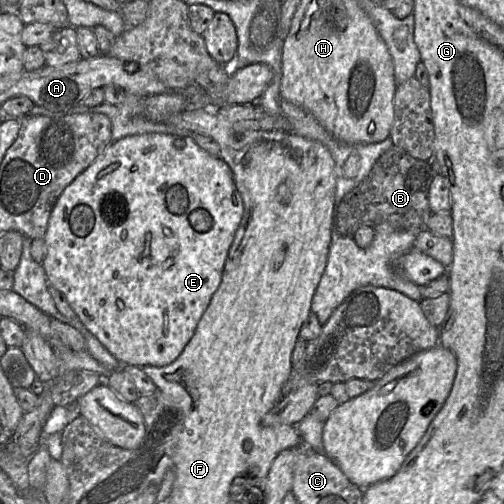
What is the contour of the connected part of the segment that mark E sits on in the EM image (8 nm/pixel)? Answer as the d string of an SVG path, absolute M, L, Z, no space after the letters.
M164 133L126 136L106 150L66 187L54 206L44 236L46 256L42 262L49 285L63 293L80 319L101 344L122 364L163 367L176 360L193 337L197 325L218 289L230 246L244 213L242 198L231 169L219 156L201 149L191 137Z

